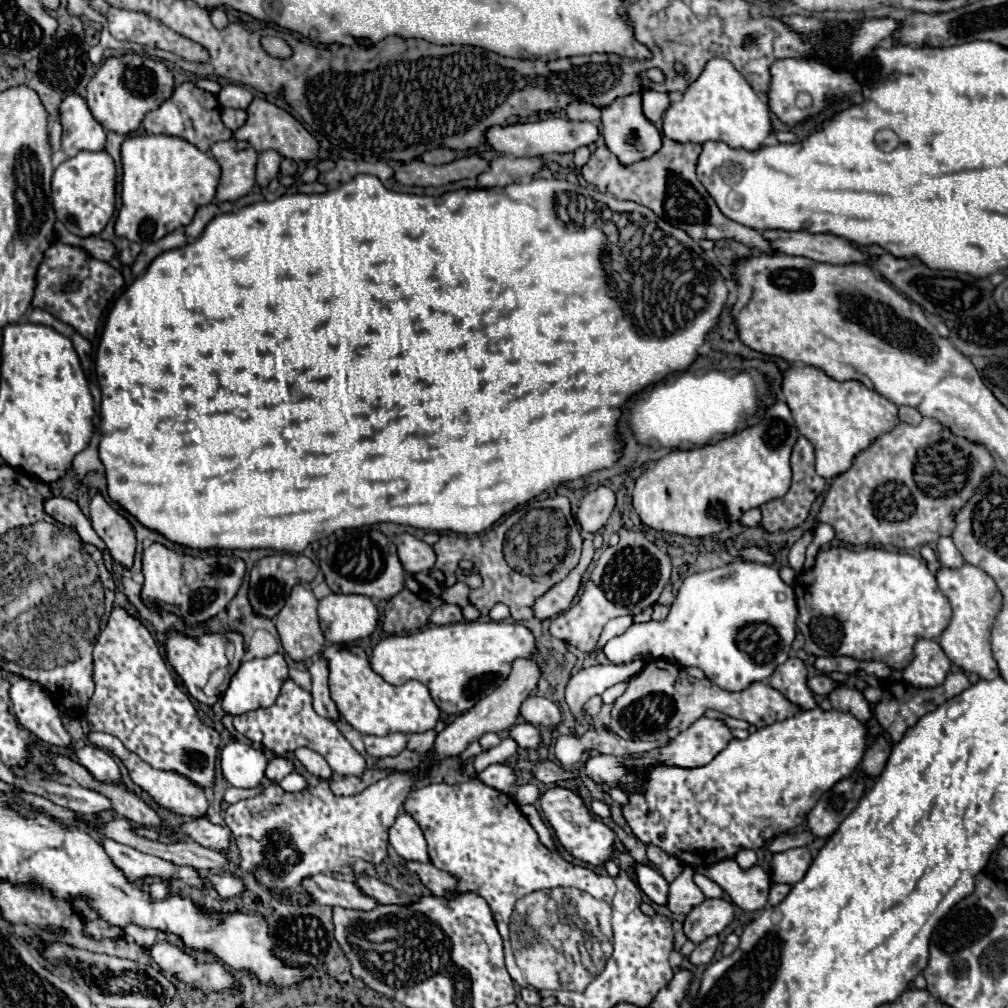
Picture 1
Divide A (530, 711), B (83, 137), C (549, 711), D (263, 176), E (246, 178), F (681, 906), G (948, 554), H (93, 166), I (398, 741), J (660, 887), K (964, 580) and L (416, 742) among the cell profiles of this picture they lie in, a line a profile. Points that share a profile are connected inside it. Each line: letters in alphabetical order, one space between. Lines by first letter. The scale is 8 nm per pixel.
A C
B
D
E
F
G
H
I
J
K
L

